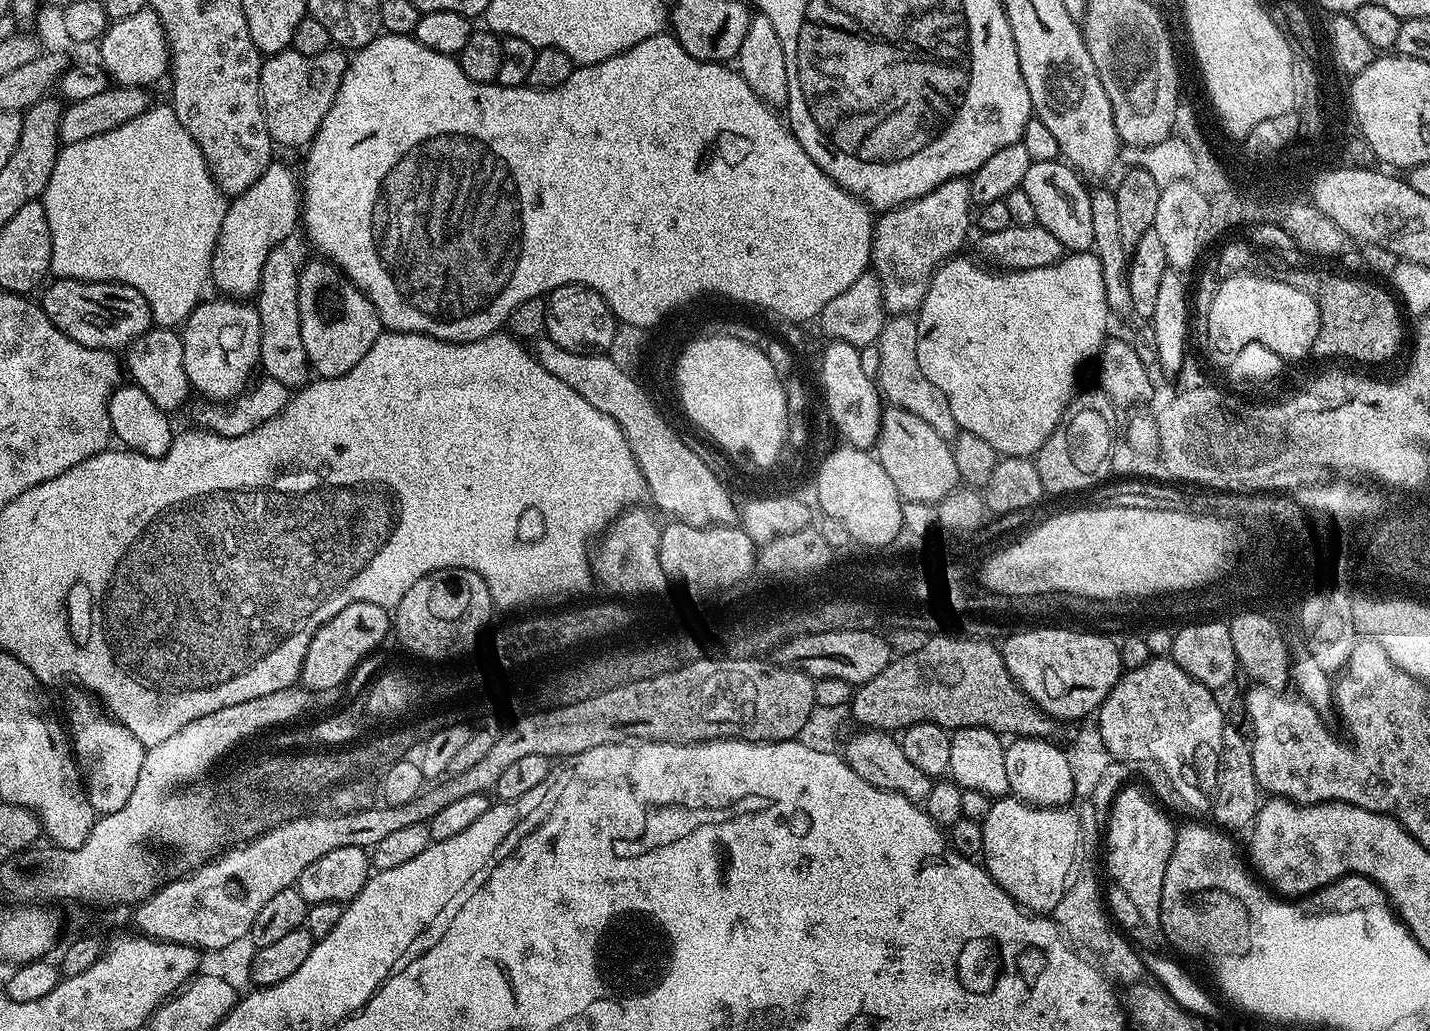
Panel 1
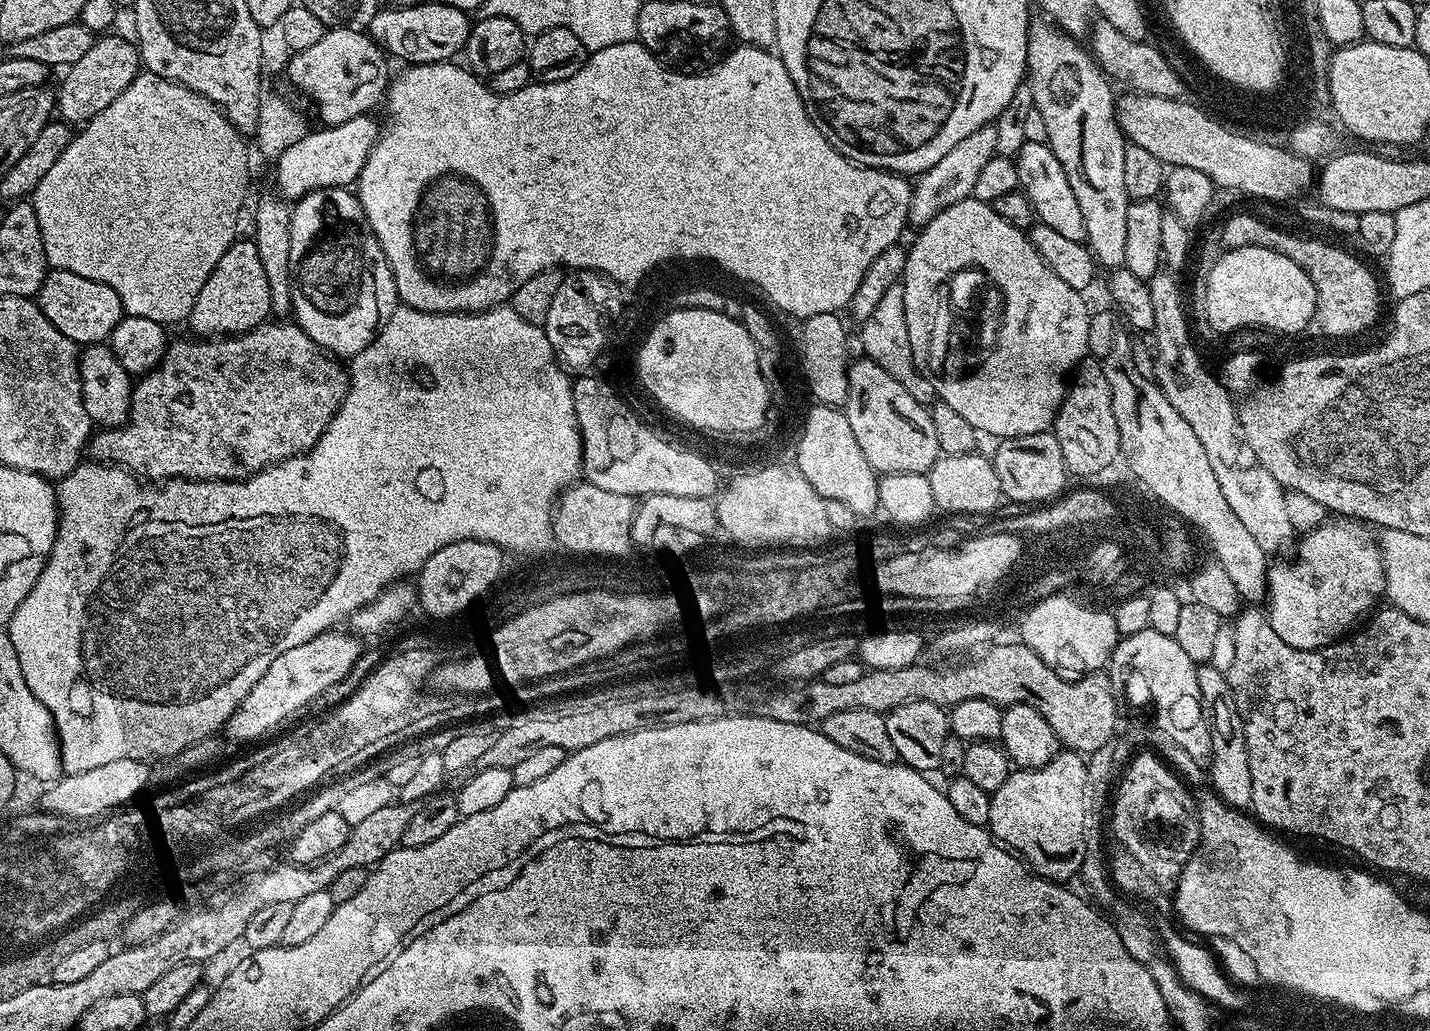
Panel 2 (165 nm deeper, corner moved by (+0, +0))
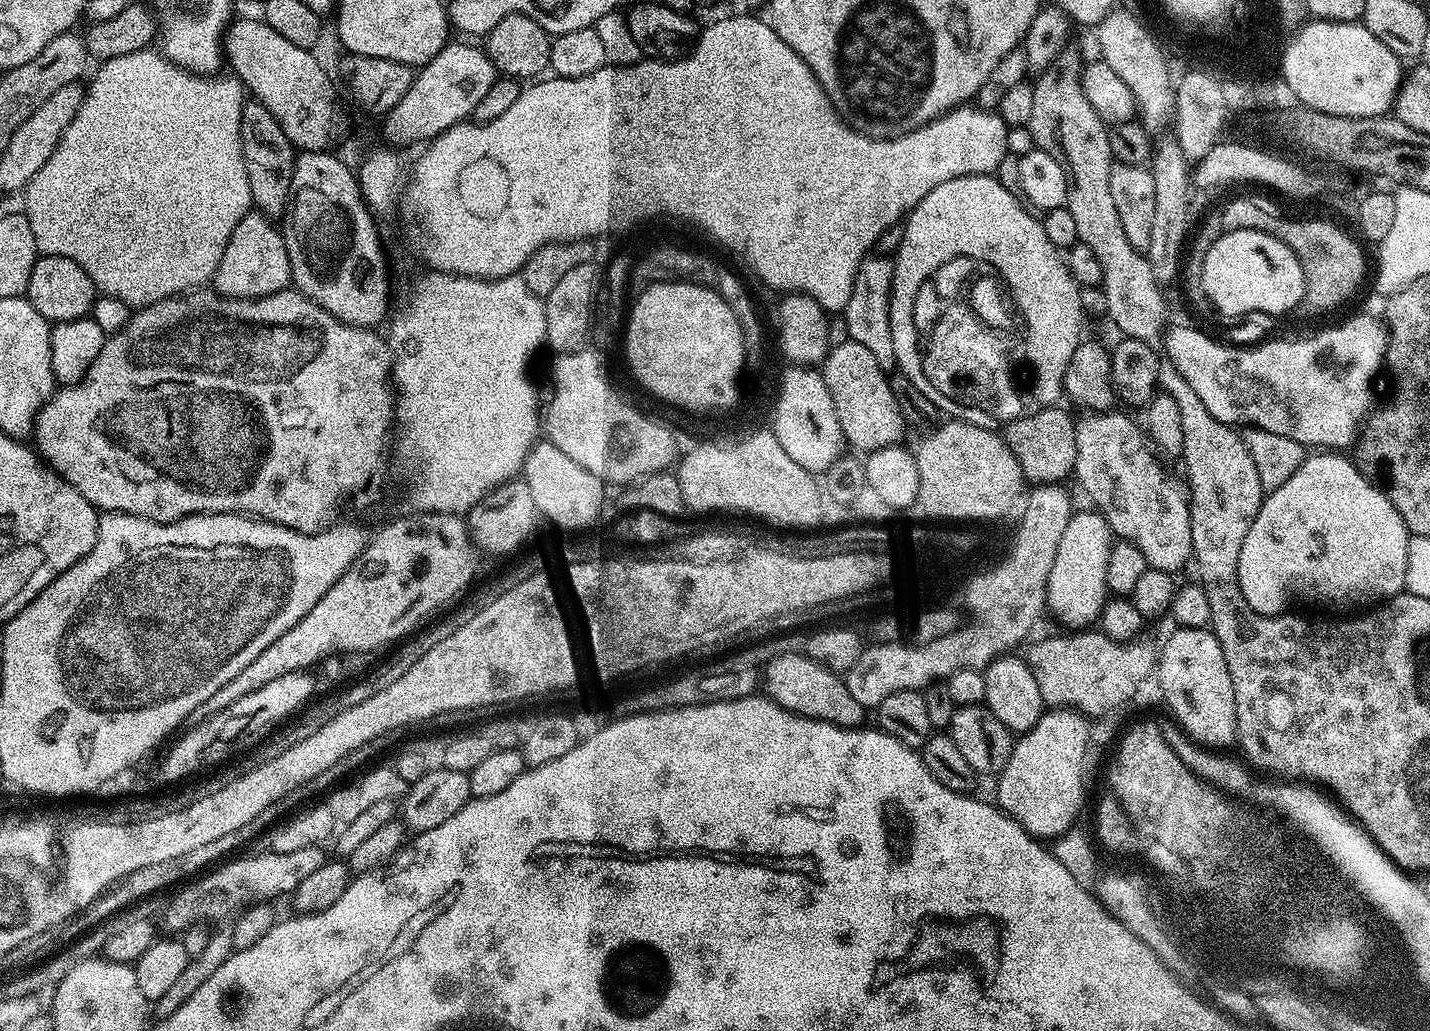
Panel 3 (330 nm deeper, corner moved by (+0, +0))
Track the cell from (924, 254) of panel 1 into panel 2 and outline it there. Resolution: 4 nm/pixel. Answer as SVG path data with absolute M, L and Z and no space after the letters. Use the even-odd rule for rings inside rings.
M995 123L982 126L982 130L974 130L967 138L962 138L950 154L945 154L939 162L934 162L930 170L921 172L912 189L912 201L908 211L908 223L912 226L926 226L944 208L954 206L954 202L969 199L977 191L982 170L986 170L986 162L997 155L998 134Z

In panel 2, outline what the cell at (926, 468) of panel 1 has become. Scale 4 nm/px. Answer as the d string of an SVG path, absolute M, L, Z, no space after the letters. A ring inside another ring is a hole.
M863 358L853 360L848 365L848 396L842 405L842 411L850 422L850 431L858 441L862 454L866 454L866 462L878 474L928 474L940 459L942 453L938 446L938 437L934 434L932 413L923 404L919 404L906 390L906 386L894 382L878 362Z

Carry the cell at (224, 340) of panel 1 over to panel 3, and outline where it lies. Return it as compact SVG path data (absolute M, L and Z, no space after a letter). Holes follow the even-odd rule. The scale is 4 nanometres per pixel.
M249 210L242 222L234 226L222 262L218 262L218 270L210 281L211 287L220 295L230 300L257 300L260 296L285 291L292 284L290 254L286 254L284 233L272 224L275 223L261 212Z

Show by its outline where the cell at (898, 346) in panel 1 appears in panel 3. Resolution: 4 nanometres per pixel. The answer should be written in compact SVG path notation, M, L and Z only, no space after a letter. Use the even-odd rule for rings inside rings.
M884 254L869 255L860 264L858 274L854 278L854 290L850 294L850 302L845 306L842 317L849 327L849 338L854 342L862 342L874 358L886 370L897 367L894 352L893 335L890 328L891 298L896 282L896 262Z

